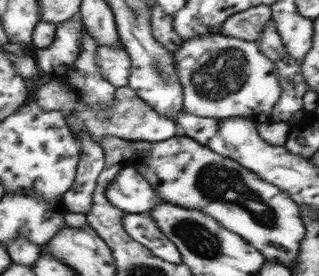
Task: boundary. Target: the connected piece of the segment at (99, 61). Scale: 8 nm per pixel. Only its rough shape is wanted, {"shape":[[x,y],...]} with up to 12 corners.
{"shape":[[99,46],[95,65],[116,88],[126,87],[131,58],[121,46]]}

